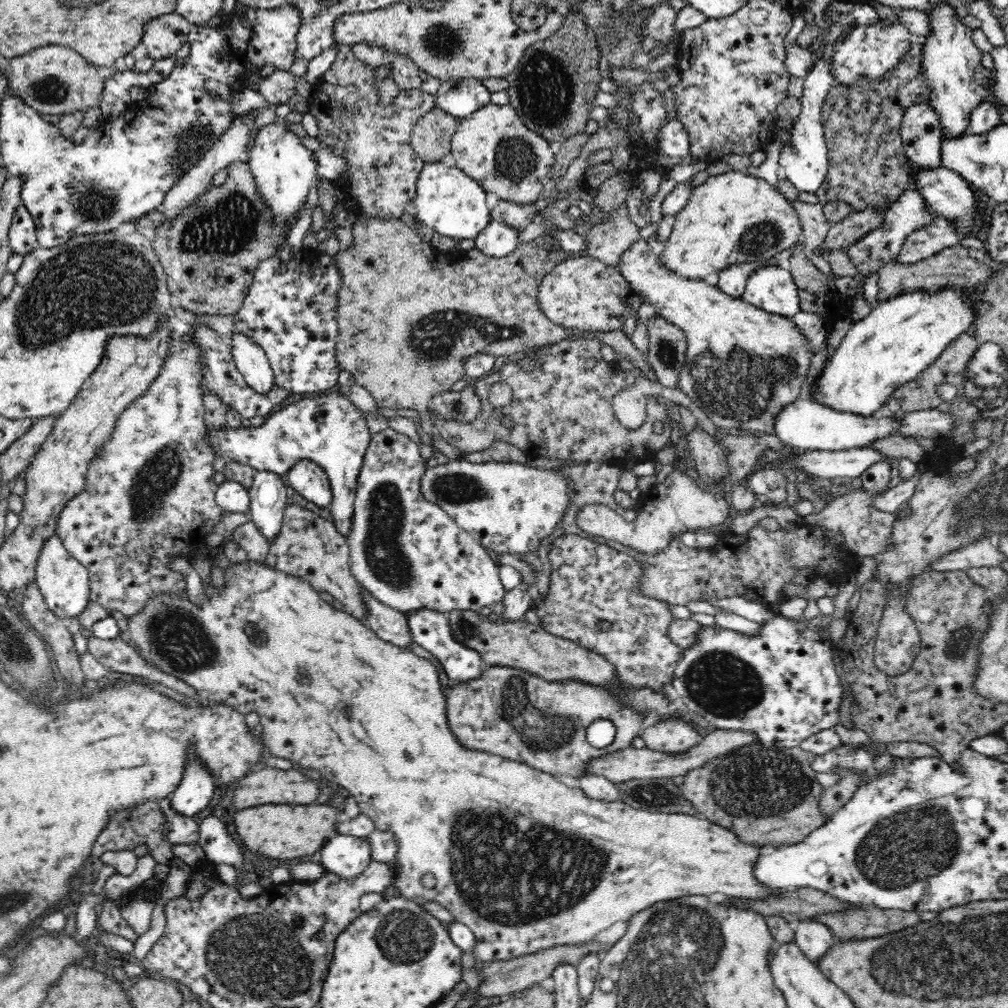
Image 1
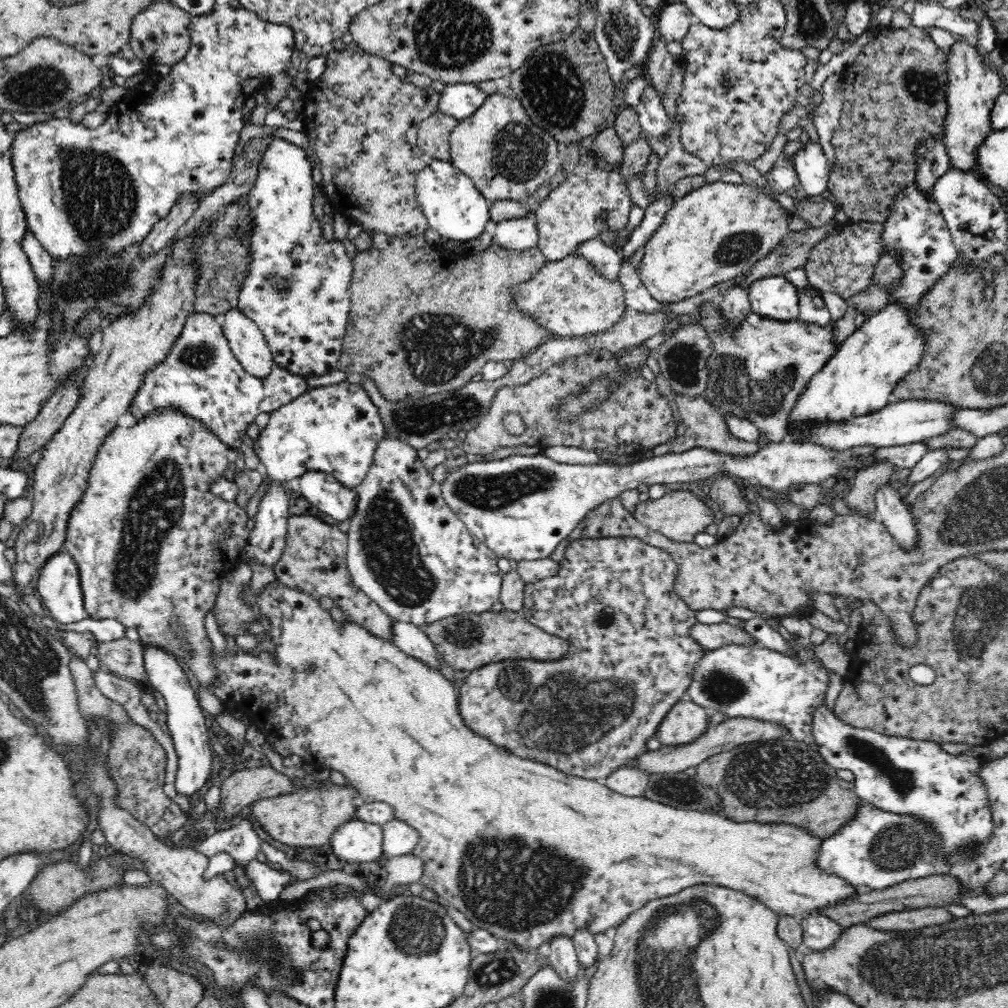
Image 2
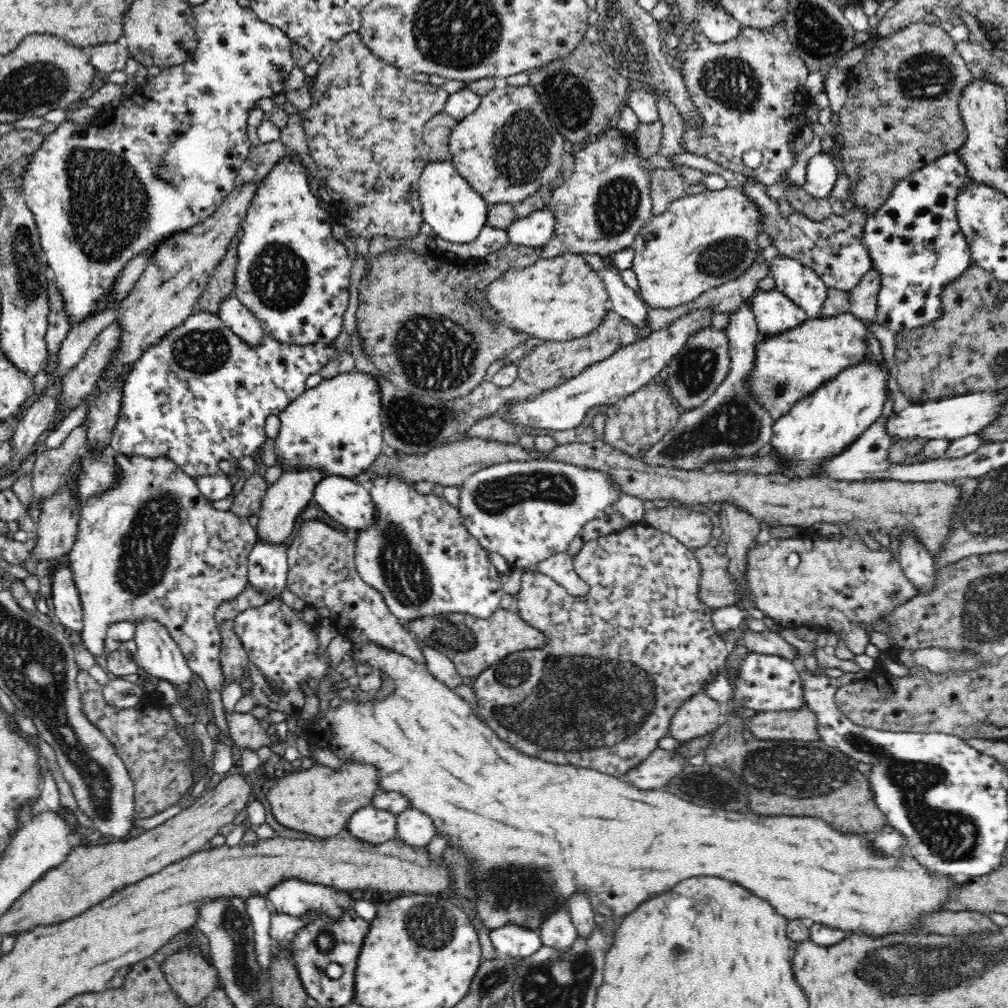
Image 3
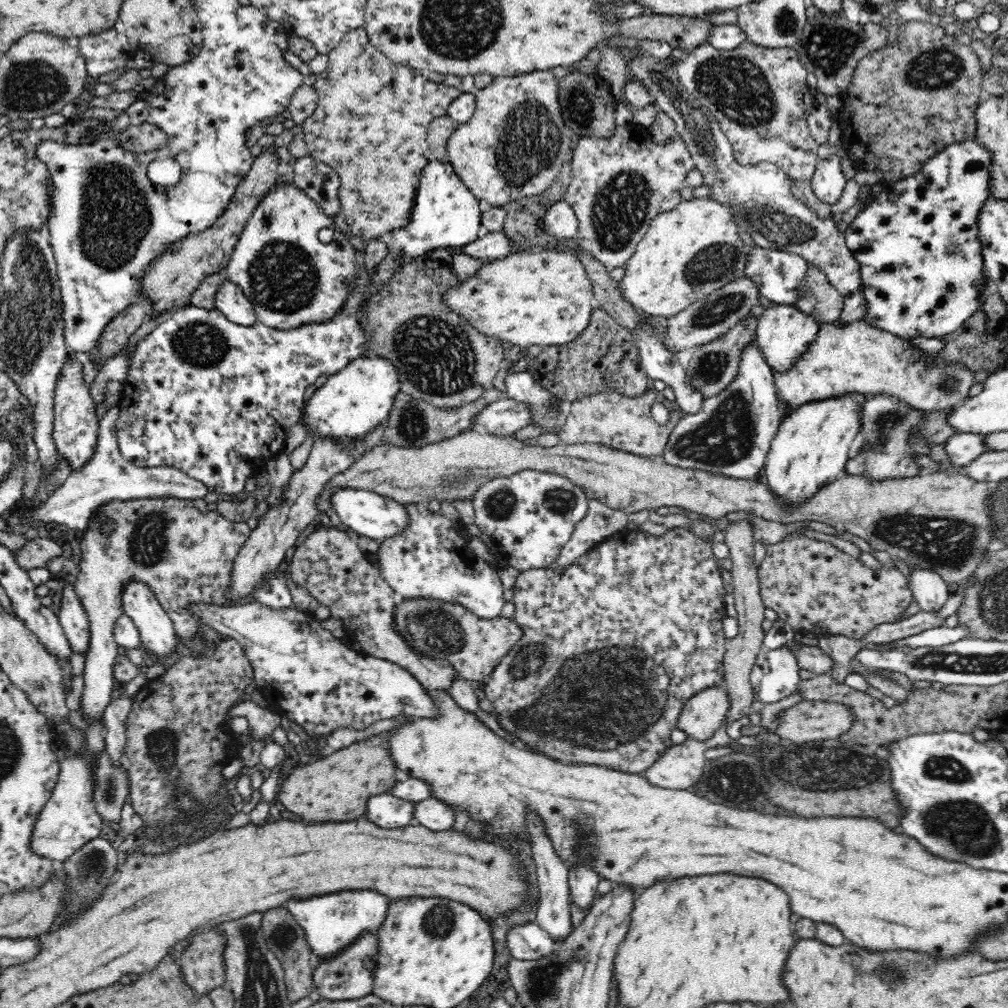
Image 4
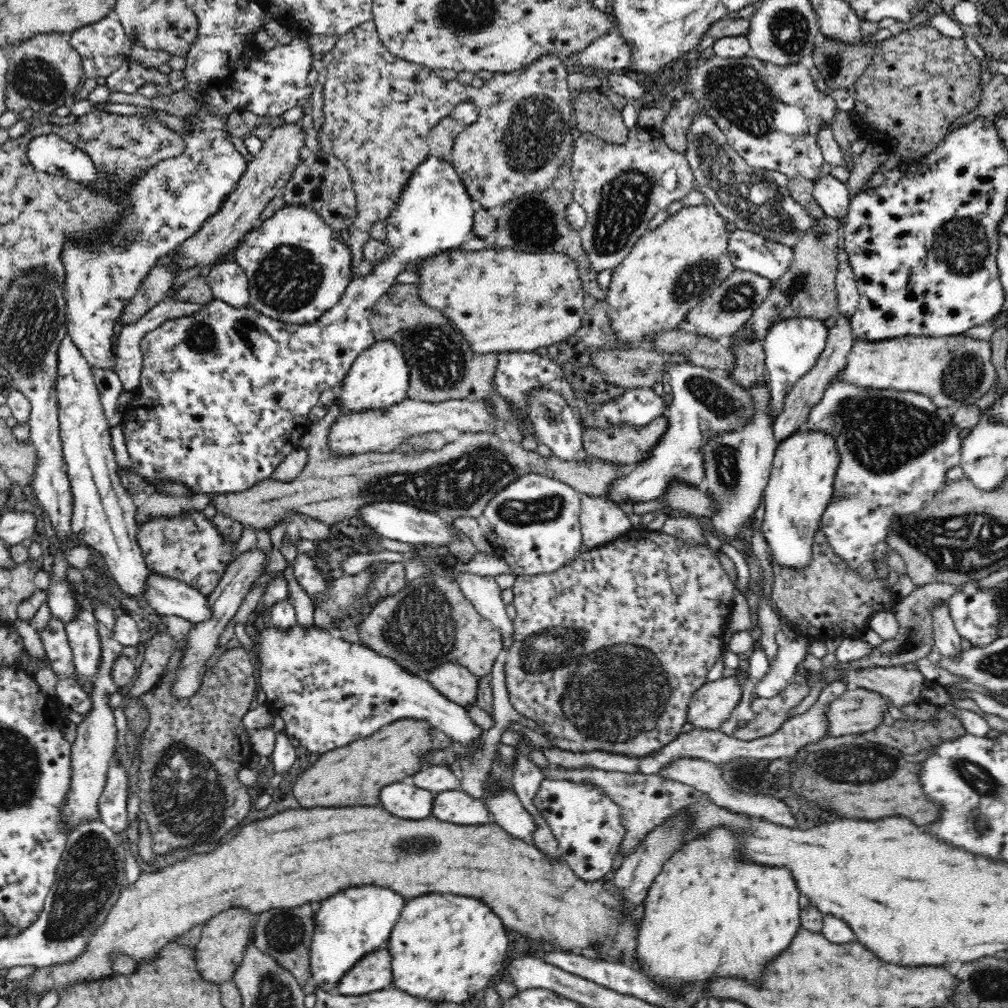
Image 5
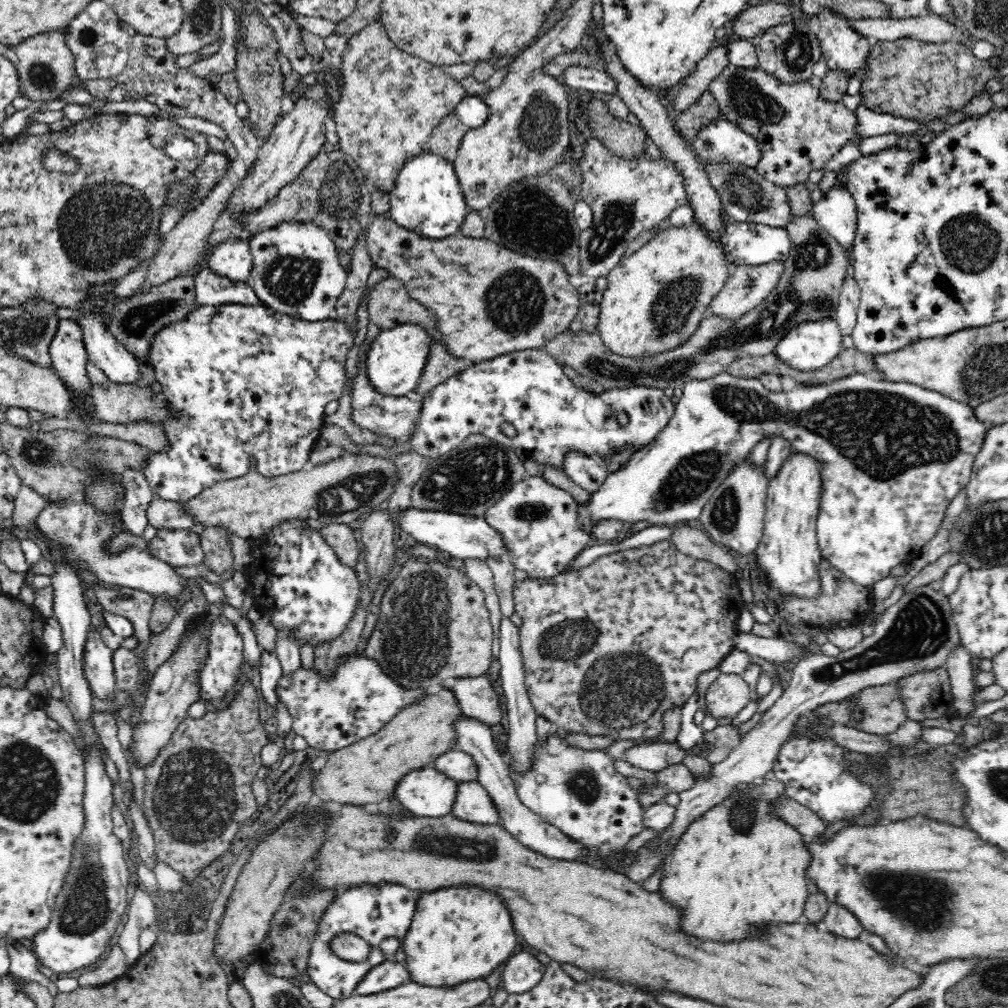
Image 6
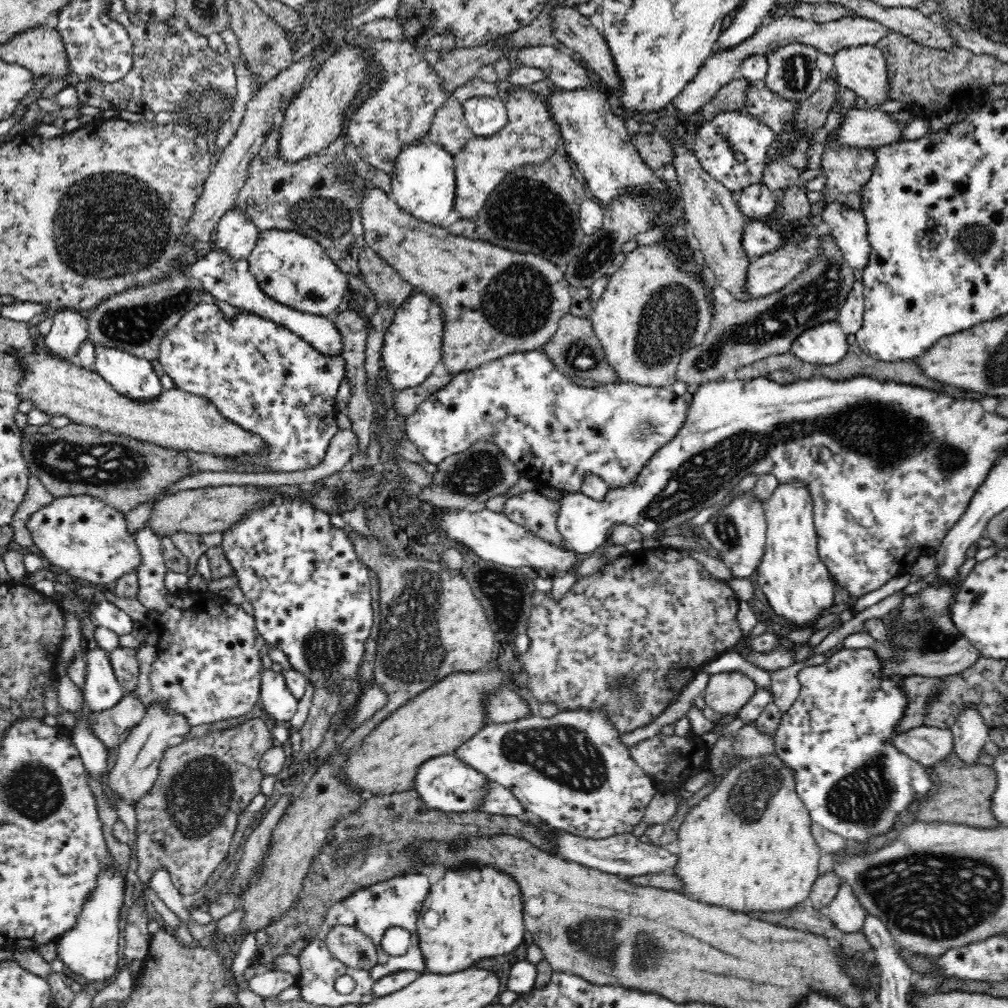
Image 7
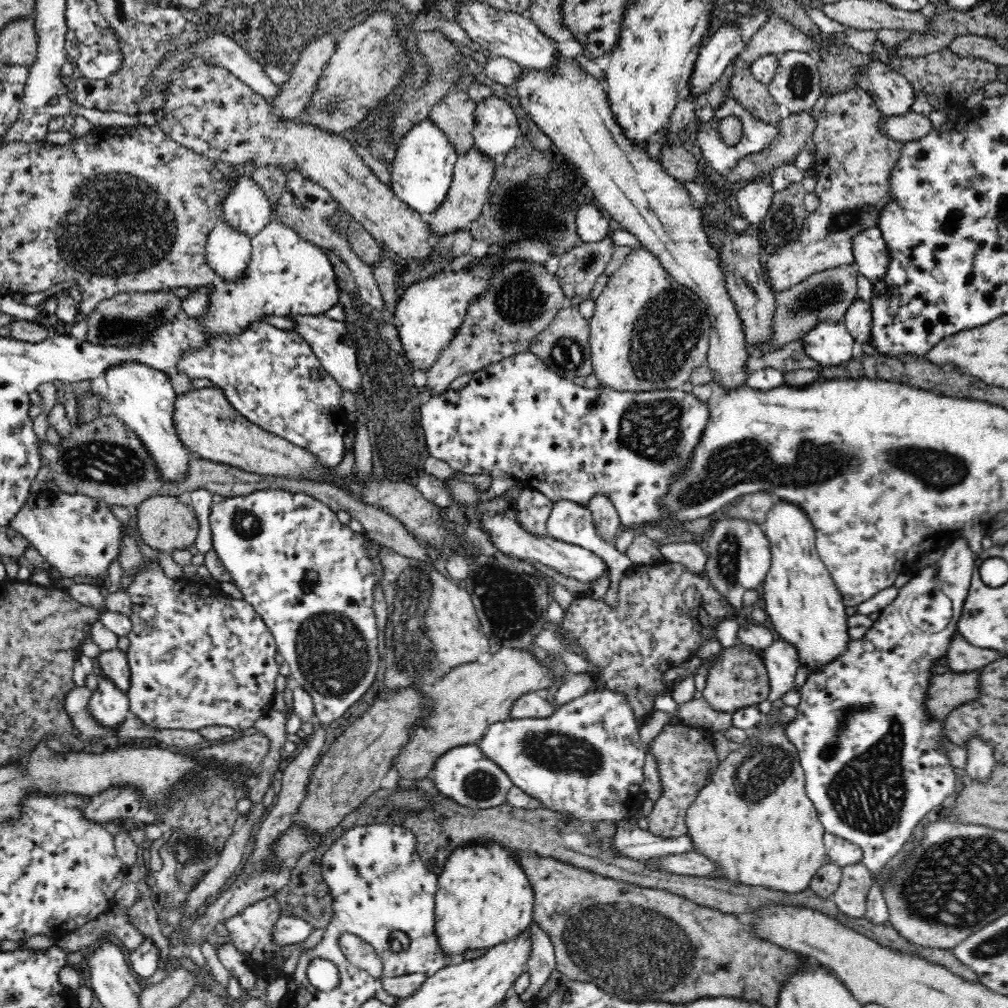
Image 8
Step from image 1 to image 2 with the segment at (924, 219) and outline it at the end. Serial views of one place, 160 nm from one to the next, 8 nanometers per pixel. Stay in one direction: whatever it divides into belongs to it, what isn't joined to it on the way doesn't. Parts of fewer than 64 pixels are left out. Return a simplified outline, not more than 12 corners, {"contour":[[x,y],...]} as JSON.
{"contour":[[848,222],[810,250],[808,282],[847,301],[871,285],[883,223]]}

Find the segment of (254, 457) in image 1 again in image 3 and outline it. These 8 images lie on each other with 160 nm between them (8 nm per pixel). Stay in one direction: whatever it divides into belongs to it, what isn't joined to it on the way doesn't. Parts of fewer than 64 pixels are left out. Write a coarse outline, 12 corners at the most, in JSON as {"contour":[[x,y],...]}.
{"contour":[[354,370],[280,414],[283,470],[353,479],[386,449],[378,379]]}

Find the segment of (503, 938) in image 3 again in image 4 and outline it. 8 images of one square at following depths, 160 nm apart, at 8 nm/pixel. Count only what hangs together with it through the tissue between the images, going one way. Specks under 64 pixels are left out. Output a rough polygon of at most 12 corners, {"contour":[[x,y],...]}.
{"contour":[[536,922],[510,928],[505,938],[518,960],[536,960],[555,949]]}

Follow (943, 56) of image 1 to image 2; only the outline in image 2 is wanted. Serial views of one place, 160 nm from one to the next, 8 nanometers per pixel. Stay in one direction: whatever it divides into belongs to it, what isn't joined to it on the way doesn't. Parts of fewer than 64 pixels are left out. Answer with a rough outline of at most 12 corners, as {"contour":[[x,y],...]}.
{"contour":[[971,38],[947,51],[946,152],[978,173],[1002,76]]}

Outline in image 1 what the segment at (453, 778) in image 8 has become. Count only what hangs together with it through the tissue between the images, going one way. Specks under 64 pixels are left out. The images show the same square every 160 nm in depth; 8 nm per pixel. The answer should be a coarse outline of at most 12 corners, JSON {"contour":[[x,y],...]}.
{"contour":[[337,834],[320,850],[326,873],[352,880],[371,861],[366,836]]}

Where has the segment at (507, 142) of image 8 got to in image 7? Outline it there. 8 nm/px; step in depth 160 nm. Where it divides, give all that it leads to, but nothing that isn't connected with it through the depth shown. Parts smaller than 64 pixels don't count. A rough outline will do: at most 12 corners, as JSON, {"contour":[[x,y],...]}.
{"contour":[[499,97],[463,102],[466,125],[488,138],[508,124]]}

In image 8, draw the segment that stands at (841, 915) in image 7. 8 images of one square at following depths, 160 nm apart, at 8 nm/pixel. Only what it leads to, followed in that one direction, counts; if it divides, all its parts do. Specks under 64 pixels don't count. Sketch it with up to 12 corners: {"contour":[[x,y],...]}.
{"contour":[[862,862],[841,867],[832,895],[846,916],[864,917],[872,873]]}

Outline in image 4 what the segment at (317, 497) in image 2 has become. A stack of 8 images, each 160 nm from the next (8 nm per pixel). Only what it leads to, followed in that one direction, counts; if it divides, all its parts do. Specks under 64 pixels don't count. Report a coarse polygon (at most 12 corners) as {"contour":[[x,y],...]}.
{"contour":[[339,488],[330,514],[376,541],[400,535],[407,508],[364,489]]}

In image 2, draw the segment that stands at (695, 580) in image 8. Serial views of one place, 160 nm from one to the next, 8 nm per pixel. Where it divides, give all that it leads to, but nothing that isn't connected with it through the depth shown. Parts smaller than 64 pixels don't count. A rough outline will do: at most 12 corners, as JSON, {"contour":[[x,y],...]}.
{"contour":[[565,543],[525,586],[560,660],[458,686],[464,724],[603,780],[648,751],[708,651],[678,567]]}

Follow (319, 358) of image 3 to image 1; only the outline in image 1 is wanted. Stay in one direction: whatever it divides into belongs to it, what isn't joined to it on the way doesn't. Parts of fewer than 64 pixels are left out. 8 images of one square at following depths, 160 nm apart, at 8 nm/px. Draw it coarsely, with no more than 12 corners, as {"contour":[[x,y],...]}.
{"contour":[[192,326],[204,351],[202,396],[218,395],[243,418],[267,415],[291,392],[276,384],[267,394],[243,379],[214,329]]}

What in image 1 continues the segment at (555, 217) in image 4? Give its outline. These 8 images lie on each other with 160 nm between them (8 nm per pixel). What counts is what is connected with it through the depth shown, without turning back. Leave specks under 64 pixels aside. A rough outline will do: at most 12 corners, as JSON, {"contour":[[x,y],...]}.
{"contour":[[491,220],[474,238],[482,254],[500,258],[520,245],[519,233]]}

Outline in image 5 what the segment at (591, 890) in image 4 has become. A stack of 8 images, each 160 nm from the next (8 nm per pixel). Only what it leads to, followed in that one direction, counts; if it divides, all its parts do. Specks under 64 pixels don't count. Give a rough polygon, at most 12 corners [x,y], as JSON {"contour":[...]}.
{"contour":[[544,778],[534,805],[582,880],[610,872],[625,830],[595,784]]}

